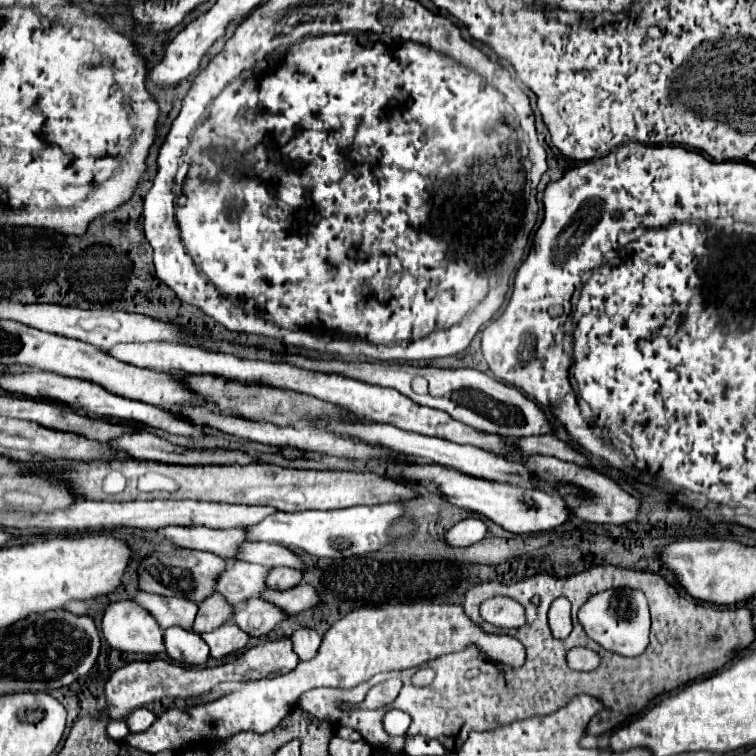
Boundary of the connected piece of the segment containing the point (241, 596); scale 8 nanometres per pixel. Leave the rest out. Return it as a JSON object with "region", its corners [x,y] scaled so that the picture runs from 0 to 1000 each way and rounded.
{"region":[[[312,743],[302,746],[299,757],[286,770],[286,783],[291,783],[307,802],[320,802],[331,791],[344,791],[344,786],[354,778],[354,751],[333,743]]]}

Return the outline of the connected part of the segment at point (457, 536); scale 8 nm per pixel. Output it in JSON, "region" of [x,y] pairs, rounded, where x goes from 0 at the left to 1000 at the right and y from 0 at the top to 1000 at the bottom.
{"region":[[[616,685],[616,688],[608,688],[606,693],[601,693],[590,704],[587,717],[601,725],[614,725],[614,722],[624,722],[624,720],[635,717],[640,709],[643,709],[640,690],[632,685]]]}

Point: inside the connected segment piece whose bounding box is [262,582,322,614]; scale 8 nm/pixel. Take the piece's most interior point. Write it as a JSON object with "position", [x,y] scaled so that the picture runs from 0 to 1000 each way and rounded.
{"position":[403,788]}

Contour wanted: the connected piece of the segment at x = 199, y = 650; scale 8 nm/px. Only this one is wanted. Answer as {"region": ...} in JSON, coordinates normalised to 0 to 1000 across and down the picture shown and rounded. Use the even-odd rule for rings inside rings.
{"region":[[[233,828],[222,831],[217,833],[217,852],[220,852],[220,865],[241,878],[267,881],[278,870],[272,849],[259,836],[249,836]]]}

